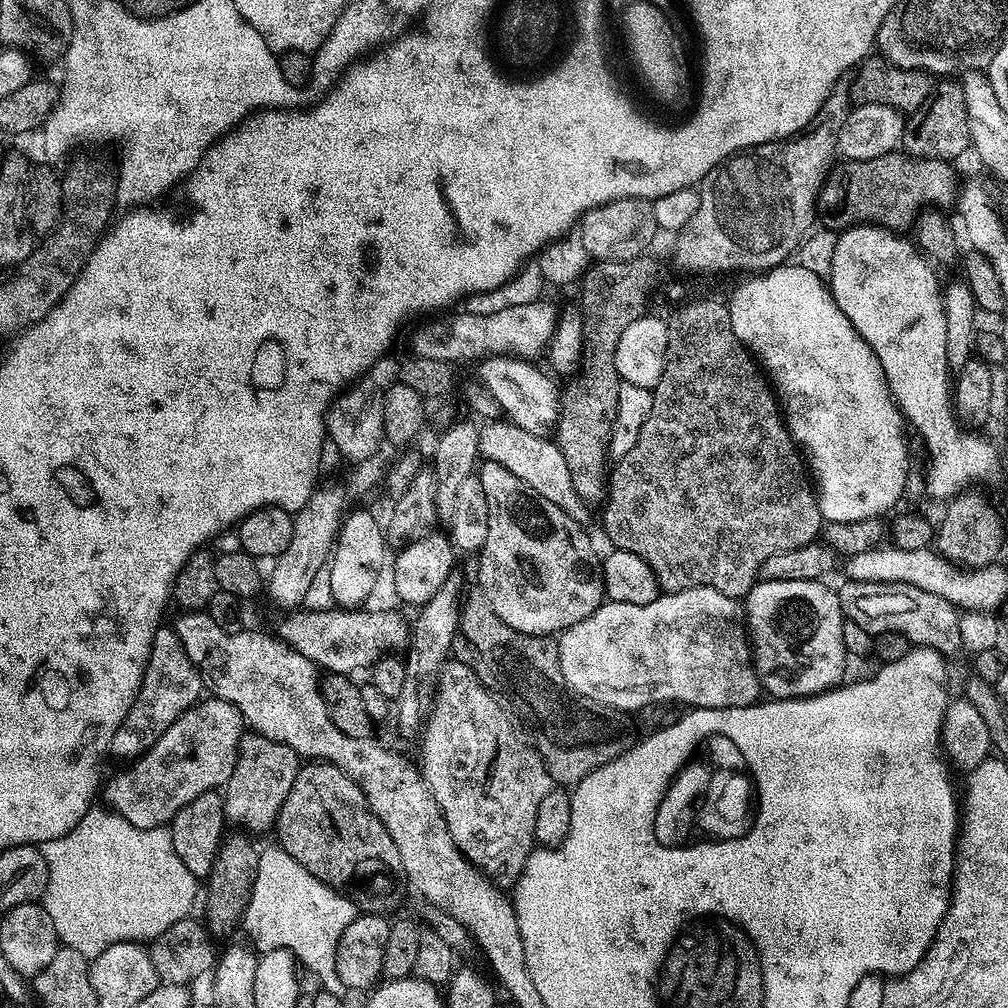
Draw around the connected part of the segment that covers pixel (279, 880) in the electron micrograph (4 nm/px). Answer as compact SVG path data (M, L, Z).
M273 846L260 852L258 874L244 911L242 928L248 931L251 947L257 953L284 948L324 983L321 985L332 986L337 983L336 947L342 930L354 922L357 914L356 905L347 896L314 878L284 848Z

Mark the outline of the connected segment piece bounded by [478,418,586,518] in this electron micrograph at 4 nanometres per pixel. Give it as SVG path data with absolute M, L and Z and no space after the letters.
M507 418L481 423L479 430L478 446L480 456L484 460L498 462L498 466L510 470L514 478L522 478L526 486L538 490L538 494L542 494L544 498L550 498L550 502L562 506L562 510L566 510L577 518L583 517L586 505L578 498L574 490L574 482L570 482L570 469L567 468L566 458L555 439L530 434L530 430L522 430Z

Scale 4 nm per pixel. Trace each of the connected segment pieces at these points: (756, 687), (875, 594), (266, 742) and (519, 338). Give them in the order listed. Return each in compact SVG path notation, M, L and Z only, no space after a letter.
M691 588L681 592L661 594L654 602L650 602L646 606L634 606L630 602L608 600L596 608L594 614L590 614L590 618L582 618L582 622L559 633L558 658L562 666L562 674L566 678L569 689L575 695L585 696L600 704L621 710L633 710L632 708L644 710L651 704L664 701L673 701L681 706L691 706L692 708L741 708L757 703L762 696L760 679L756 676L756 665L752 663L750 641L746 631L745 609L737 597L727 596L713 588Z
M845 579L844 585L838 588L840 609L847 619L858 622L862 630L873 634L878 632L897 632L905 636L909 645L921 648L935 648L941 654L961 651L960 646L960 612L956 605L946 602L946 598L938 598L938 594L930 594L926 590L918 590L909 584L879 584L878 582L858 582Z
M255 734L245 735L240 741L240 757L236 759L234 774L230 774L228 783L223 789L224 819L229 825L237 824L237 829L245 833L268 832L271 833L276 827L276 819L282 810L282 802L286 802L286 794L290 794L290 786L294 786L294 778L298 778L302 767L301 757L296 751L282 742L274 742L265 736Z
M541 298L522 306L506 306L506 310L482 315L465 310L453 311L453 316L436 318L429 328L420 329L412 342L413 353L422 358L438 358L447 364L460 366L463 360L483 361L489 356L514 356L517 358L536 358L540 351L551 345L556 335L556 308Z

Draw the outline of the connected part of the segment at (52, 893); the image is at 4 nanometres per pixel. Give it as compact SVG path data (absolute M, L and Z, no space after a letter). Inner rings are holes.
M89 808L74 830L62 838L39 845L48 867L48 885L42 903L46 914L50 914L50 922L54 922L56 939L63 947L78 950L78 954L89 958L102 954L102 950L115 944L158 939L174 926L174 922L189 919L191 912L188 911L196 904L198 877L190 874L186 862L178 858L171 831L167 827L139 828L115 810L104 808Z

